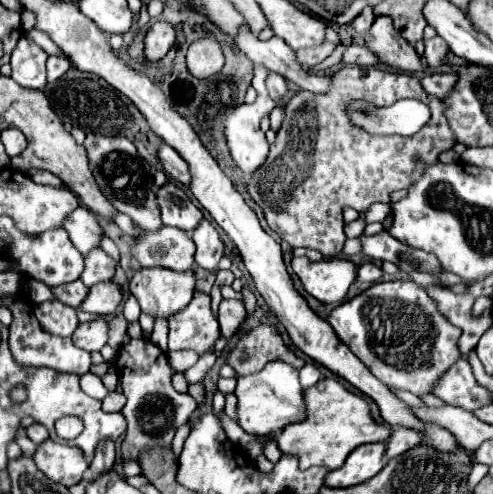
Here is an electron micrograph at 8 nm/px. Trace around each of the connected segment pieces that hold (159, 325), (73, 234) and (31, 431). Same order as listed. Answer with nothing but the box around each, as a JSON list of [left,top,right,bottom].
[[150,319,168,351],[62,207,102,255],[26,423,48,445]]

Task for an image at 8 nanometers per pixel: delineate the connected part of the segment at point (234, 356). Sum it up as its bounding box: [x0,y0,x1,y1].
[226,323,304,377]

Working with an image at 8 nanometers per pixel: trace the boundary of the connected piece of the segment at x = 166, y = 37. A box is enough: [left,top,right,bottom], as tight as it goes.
[144,21,176,61]

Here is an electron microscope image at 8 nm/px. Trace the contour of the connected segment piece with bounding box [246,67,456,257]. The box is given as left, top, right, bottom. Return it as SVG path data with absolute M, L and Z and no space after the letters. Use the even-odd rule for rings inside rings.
M344 67L344 69L340 69L338 73L334 73L332 79L334 79L332 95L312 95L310 91L298 91L298 93L290 99L290 103L288 103L288 107L286 107L286 115L284 115L282 127L280 127L280 131L276 133L274 145L270 147L268 159L264 161L264 165L262 165L258 171L252 173L252 177L250 177L250 181L248 181L248 187L246 187L248 195L262 207L264 217L266 217L266 223L268 223L268 227L270 227L274 233L278 233L278 235L280 235L288 245L292 245L292 247L316 249L316 251L320 251L324 257L336 257L336 255L342 253L342 247L344 247L344 241L346 241L342 209L344 209L346 205L348 205L348 207L354 207L354 209L359 209L360 213L360 209L368 209L372 203L390 203L390 193L392 193L392 191L408 189L408 187L420 177L420 171L422 171L424 163L434 163L434 161L438 161L438 155L440 155L442 151L446 151L446 149L452 149L452 145L456 143L456 141L452 139L452 131L450 131L450 127L448 127L448 121L444 119L444 105L442 105L442 101L436 99L436 97L432 97L432 95L428 95L428 93L420 87L420 81L418 81L416 77L406 75L406 73L384 71L384 69L378 69L378 67ZM406 97L410 97L410 99L420 99L420 101L426 103L426 105L430 107L430 111L432 111L432 117L430 117L430 121L426 123L426 127L422 127L422 129L420 129L416 135L412 135L412 137L398 137L398 135L388 135L388 137L384 137L384 135L368 135L368 133L364 133L364 131L352 127L350 119L344 115L344 105L346 105L348 101L352 101L352 99L368 99L368 101L374 103L374 105L392 105L394 101L406 99ZM416 157L420 157L422 163L416 163L416 161L414 161Z

